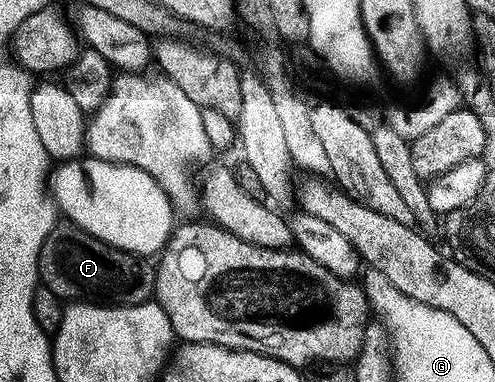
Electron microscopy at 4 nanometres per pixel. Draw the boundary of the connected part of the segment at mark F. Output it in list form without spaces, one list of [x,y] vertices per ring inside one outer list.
[[[70,222],[56,223],[43,240],[39,255],[39,278],[42,287],[53,290],[64,302],[94,302],[96,304],[145,304],[155,294],[155,264],[150,259],[123,252],[112,244],[101,242],[93,234]]]

